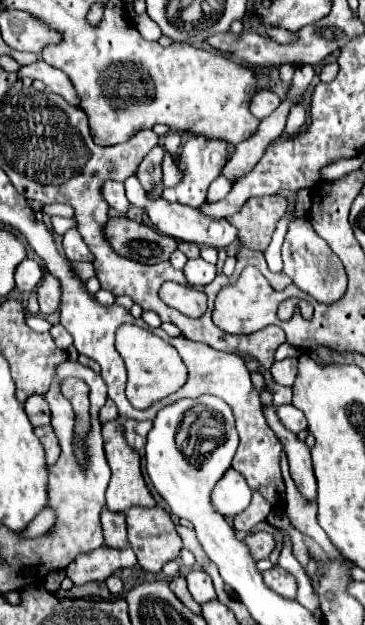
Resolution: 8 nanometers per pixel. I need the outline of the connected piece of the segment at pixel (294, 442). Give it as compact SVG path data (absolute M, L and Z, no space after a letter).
M264 390L264 394L260 396L262 404L266 406L264 416L268 420L268 426L274 430L274 434L278 436L278 440L282 442L286 454L288 454L288 462L290 462L290 476L298 488L298 492L302 494L304 500L314 502L316 500L316 476L314 476L314 468L312 468L312 460L310 460L310 448L306 446L306 442L300 442L296 438L296 434L288 432L280 420L276 418L276 406L272 404L272 394L268 390Z

